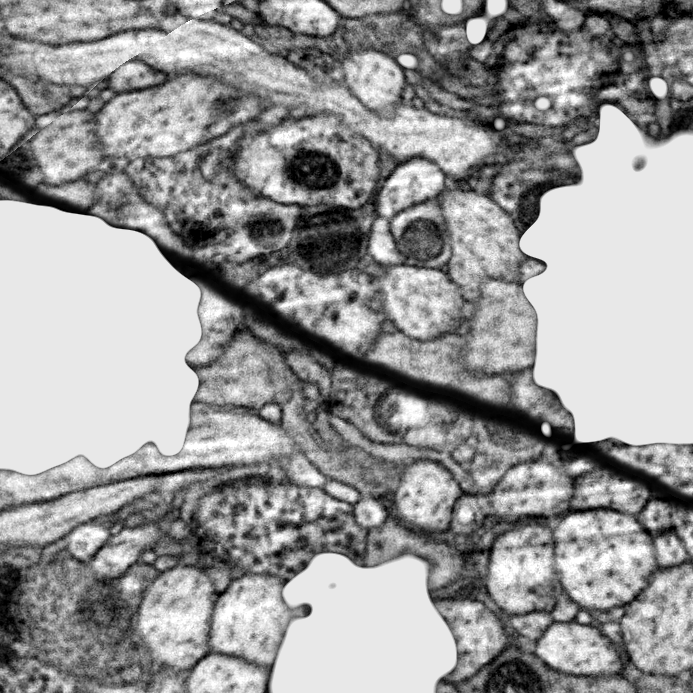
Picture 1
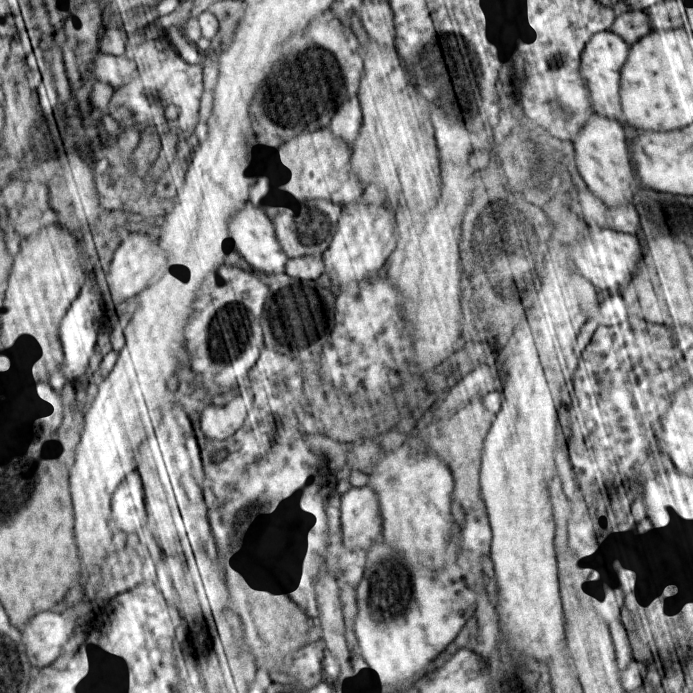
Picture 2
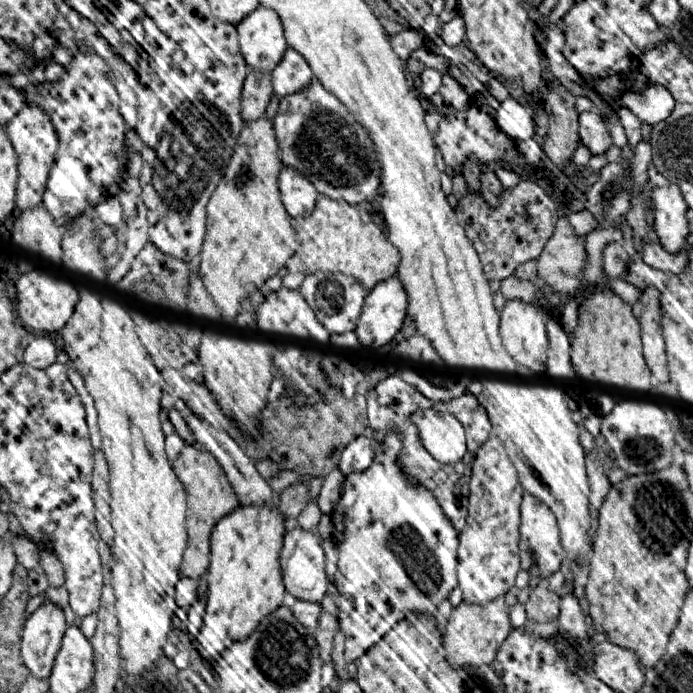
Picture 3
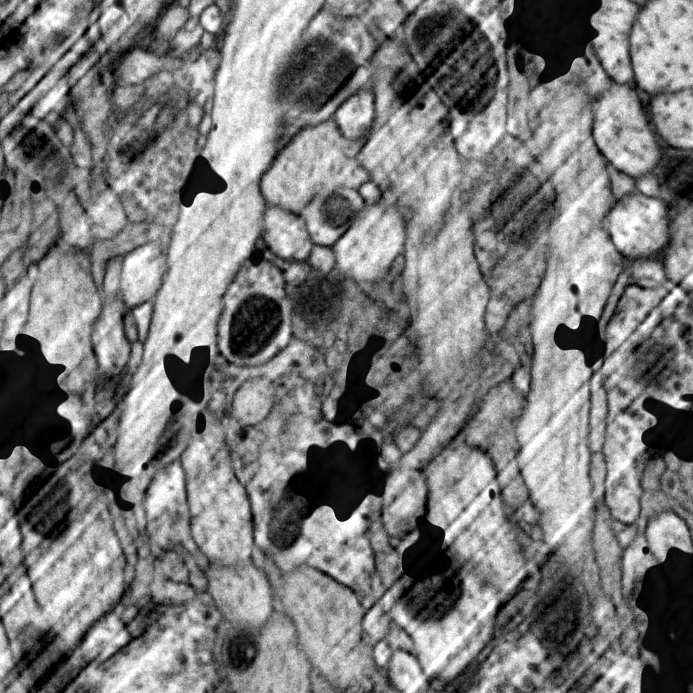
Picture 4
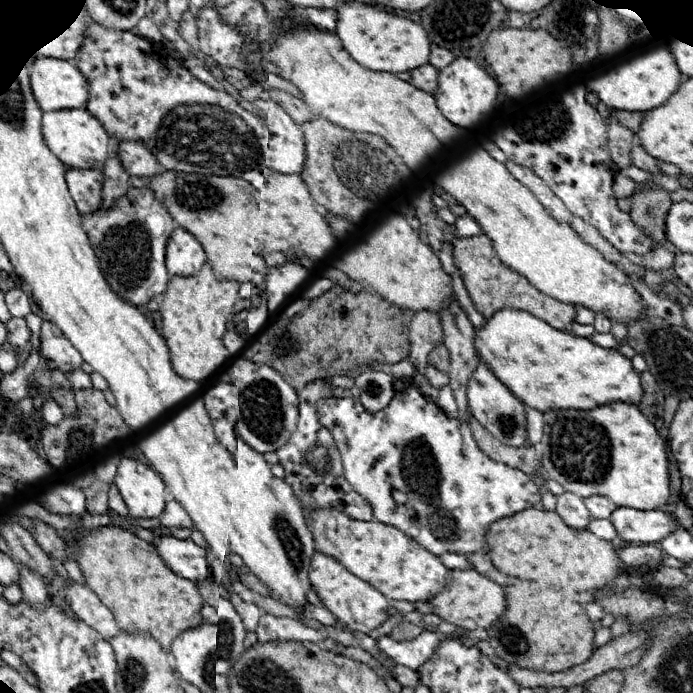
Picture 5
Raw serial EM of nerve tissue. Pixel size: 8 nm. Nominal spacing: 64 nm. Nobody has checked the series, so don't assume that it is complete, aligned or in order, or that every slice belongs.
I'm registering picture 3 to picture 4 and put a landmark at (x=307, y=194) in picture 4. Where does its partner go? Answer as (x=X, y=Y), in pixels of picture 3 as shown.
(x=354, y=274)

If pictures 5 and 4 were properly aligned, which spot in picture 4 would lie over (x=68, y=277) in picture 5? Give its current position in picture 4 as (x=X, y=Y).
(x=264, y=41)

